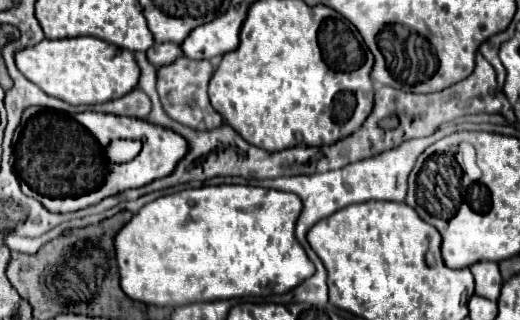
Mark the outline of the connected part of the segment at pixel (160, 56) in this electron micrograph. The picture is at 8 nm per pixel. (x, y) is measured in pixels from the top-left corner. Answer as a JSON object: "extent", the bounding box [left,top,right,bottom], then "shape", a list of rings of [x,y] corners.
{"extent":[146,42,182,68],"shape":[[[166,42],[166,44],[154,44],[150,48],[150,52],[146,52],[146,54],[148,54],[150,62],[160,68],[160,66],[174,62],[178,56],[182,56],[182,48],[174,42]]]}

